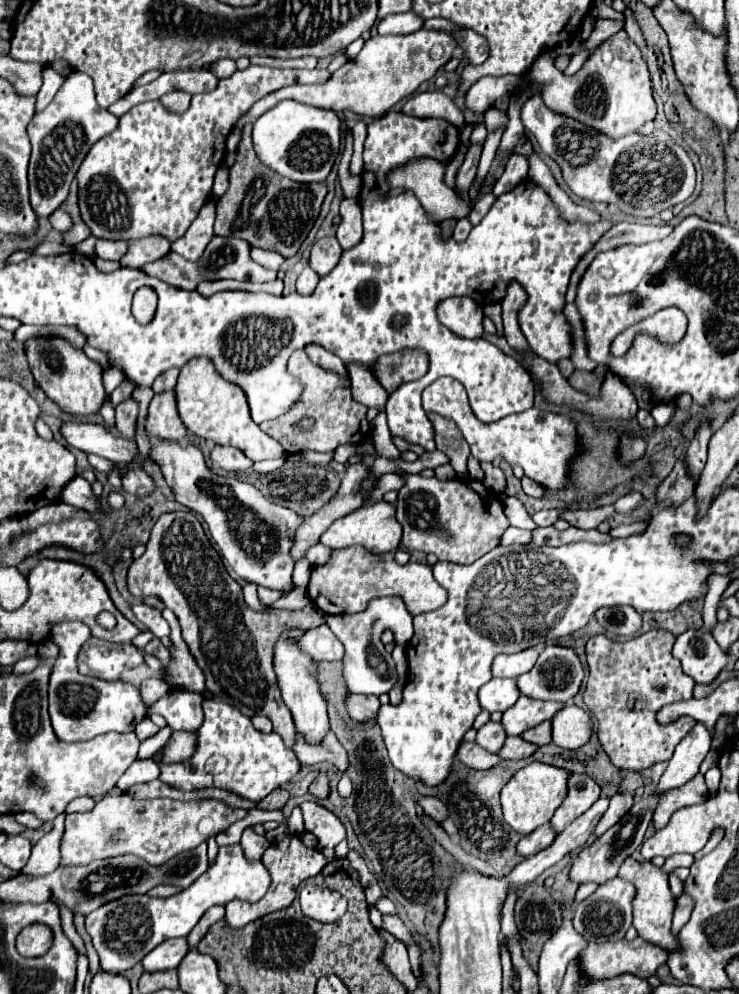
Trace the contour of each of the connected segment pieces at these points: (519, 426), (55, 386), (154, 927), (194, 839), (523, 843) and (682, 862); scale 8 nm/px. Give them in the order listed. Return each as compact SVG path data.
M450 377L436 379L430 387L426 387L422 393L422 405L426 413L438 413L446 419L452 419L458 425L464 439L470 443L472 455L478 461L494 461L496 457L502 457L508 465L520 465L526 477L534 479L536 483L548 489L558 489L566 483L566 465L576 451L574 445L576 433L568 417L541 412L540 409L532 407L524 413L508 415L496 423L484 425L480 419L474 417L462 383Z
M42 337L26 341L26 355L36 383L60 407L60 411L78 417L88 417L102 409L104 401L108 399L102 385L102 369L98 363L88 359L82 349L74 349L62 339Z
M240 845L220 847L214 863L184 891L160 899L148 895L126 895L104 907L96 909L86 919L86 929L92 935L94 947L100 955L100 965L104 971L118 973L134 967L150 953L156 945L172 937L186 937L200 917L214 905L226 905L234 899L258 901L270 887L270 875L262 861L246 861Z
M104 795L88 813L68 813L60 843L60 865L86 865L94 859L118 855L138 855L150 865L162 865L182 851L198 847L212 835L218 835L238 819L246 817L244 809L230 809L220 801L172 801L150 799L136 801L130 795Z
M546 823L546 825L542 825L542 827L538 827L536 831L532 831L530 835L522 837L522 839L518 841L518 845L516 845L516 851L518 851L518 855L522 855L522 857L532 857L534 853L546 849L546 847L554 841L554 837L556 837L554 831L552 831L550 825Z
M680 853L675 854L666 859L663 866L660 869L666 873L670 873L676 867L687 867L689 868L694 862L694 857L691 854Z

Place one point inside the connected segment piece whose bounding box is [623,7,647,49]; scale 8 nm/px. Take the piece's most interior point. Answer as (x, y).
(631, 26)

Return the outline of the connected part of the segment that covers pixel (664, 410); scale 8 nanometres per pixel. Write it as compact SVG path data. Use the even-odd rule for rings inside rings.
M656 405L650 413L652 413L654 421L656 421L660 427L664 427L664 425L668 425L668 423L672 421L672 417L674 417L674 413L676 413L676 407L674 407L674 405Z

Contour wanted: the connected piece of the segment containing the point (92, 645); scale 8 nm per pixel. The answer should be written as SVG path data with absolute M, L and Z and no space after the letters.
M90 637L78 653L78 671L104 681L116 681L122 671L134 669L142 661L142 651L130 643L106 643Z

